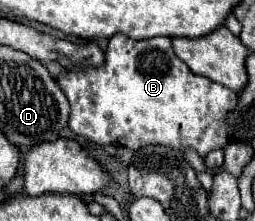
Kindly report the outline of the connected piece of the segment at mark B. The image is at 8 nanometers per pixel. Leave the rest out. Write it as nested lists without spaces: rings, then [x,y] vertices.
[[[114,36],[102,68],[64,72],[58,84],[70,102],[70,128],[98,144],[120,144],[132,150],[146,144],[192,148],[204,158],[210,150],[226,148],[234,140],[234,128],[226,122],[226,114],[236,108],[238,94],[208,78],[194,76],[174,54],[168,36],[148,40]]]

